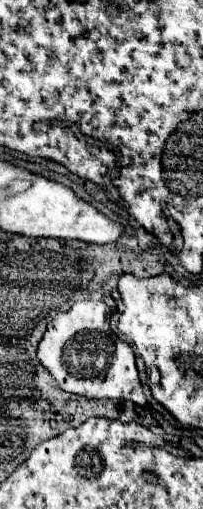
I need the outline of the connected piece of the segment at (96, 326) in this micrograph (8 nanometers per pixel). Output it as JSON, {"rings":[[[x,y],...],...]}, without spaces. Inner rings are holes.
{"rings":[[[77,301],[69,311],[59,313],[47,325],[37,357],[63,391],[91,399],[127,399],[147,407],[133,349],[111,331],[109,307],[103,301]]]}

